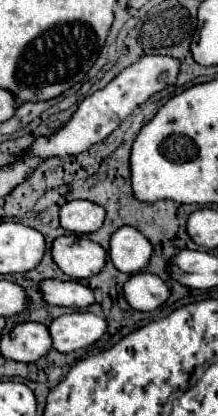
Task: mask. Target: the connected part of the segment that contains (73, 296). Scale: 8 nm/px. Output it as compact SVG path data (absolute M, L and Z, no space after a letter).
M48 278L40 282L40 294L46 304L66 308L86 308L94 302L94 292L76 280Z

